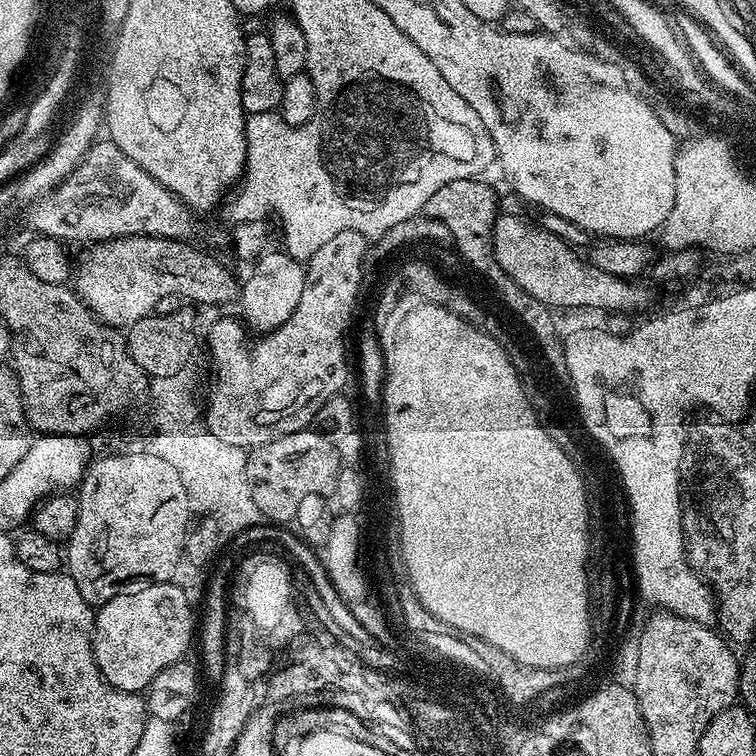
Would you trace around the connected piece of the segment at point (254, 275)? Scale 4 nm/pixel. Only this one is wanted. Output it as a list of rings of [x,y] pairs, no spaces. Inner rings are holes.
[[[270,250],[259,257],[248,278],[241,283],[238,290],[238,305],[242,310],[241,319],[251,330],[258,334],[272,332],[282,326],[294,314],[298,301],[305,290],[306,270],[301,261],[294,259],[287,251]]]

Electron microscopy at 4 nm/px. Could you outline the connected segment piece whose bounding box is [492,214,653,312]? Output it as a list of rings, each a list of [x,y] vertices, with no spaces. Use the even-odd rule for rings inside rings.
[[[497,216],[493,226],[492,255],[518,287],[552,310],[557,305],[567,305],[581,310],[602,308],[606,312],[616,312],[619,308],[632,308],[635,304],[646,303],[653,292],[647,283],[636,284],[640,282],[598,270],[562,238],[541,226],[524,228],[523,222],[516,216]]]

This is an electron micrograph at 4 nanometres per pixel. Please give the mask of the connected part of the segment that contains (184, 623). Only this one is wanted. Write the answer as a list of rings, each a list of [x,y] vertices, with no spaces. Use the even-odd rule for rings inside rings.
[[[176,582],[151,584],[137,592],[118,594],[99,605],[96,612],[92,649],[100,673],[118,690],[143,693],[159,671],[189,655],[191,644],[194,644],[192,604]]]

